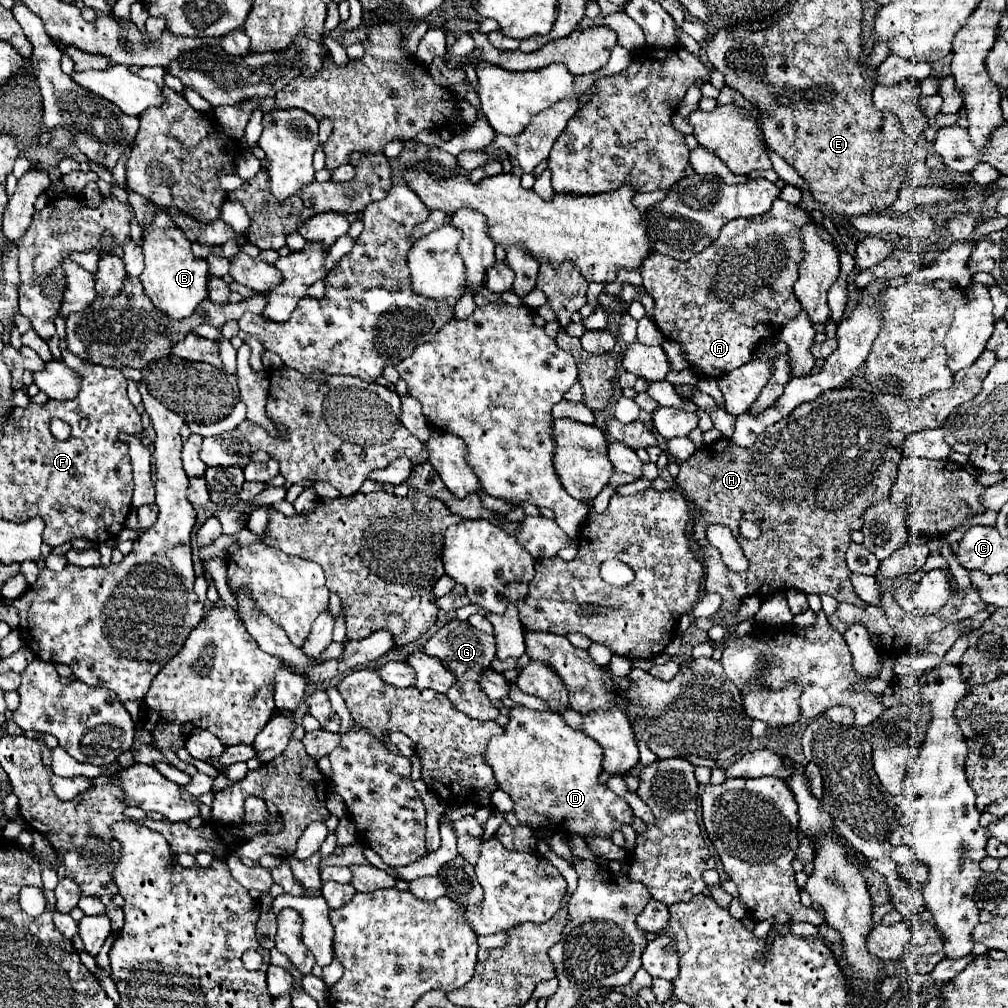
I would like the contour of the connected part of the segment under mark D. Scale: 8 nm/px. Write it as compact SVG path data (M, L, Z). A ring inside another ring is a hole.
M512 707L508 715L508 725L504 733L492 737L486 747L486 765L492 767L498 787L510 795L514 801L514 815L522 825L546 829L548 823L556 821L566 833L578 833L584 839L588 835L610 837L622 825L632 825L634 813L628 803L610 791L606 785L600 785L598 777L602 771L602 747L582 731L570 729L562 715L548 713L548 711L532 711L526 707Z

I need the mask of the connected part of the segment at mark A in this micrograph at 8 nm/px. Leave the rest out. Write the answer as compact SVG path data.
M776 199L770 211L752 219L734 219L722 227L718 239L706 247L702 253L694 255L688 263L680 263L672 257L650 253L640 265L642 285L648 295L654 299L652 321L660 329L660 333L676 341L684 357L688 359L692 371L700 379L718 379L718 375L726 375L732 369L748 363L752 353L766 339L774 339L780 335L780 327L800 315L802 307L792 291L798 279L798 265L804 259L804 243L800 243L800 227L812 221L810 213L798 205L790 205L786 201Z

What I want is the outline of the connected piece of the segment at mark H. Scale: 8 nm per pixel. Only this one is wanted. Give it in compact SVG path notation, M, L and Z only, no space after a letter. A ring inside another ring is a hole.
M984 351L980 359L954 375L954 385L946 391L936 391L924 399L904 399L892 395L874 395L862 389L836 389L826 391L820 399L812 403L802 403L788 415L788 419L780 419L756 439L752 447L732 445L730 439L720 439L712 445L704 445L694 455L690 455L682 465L676 477L678 487L684 491L686 499L692 503L694 527L692 537L700 545L704 555L704 591L718 593L722 597L722 605L711 617L717 625L722 625L723 612L736 613L740 601L748 595L772 597L786 589L798 589L804 593L830 595L838 601L864 605L864 601L856 595L850 583L850 571L844 561L844 553L850 545L850 533L860 531L864 523L864 513L876 501L886 499L890 495L890 487L896 481L896 467L902 457L902 443L908 435L916 431L926 431L932 427L940 427L948 413L952 413L962 403L970 401L982 387L984 375L988 375L990 367L996 363L996 355L992 351ZM748 519L760 527L760 537L748 541L740 535L740 521ZM710 523L724 523L732 529L734 537L740 541L744 555L750 561L750 567L744 573L734 573L726 569L722 563L722 555L718 549L710 547L706 541L706 527Z

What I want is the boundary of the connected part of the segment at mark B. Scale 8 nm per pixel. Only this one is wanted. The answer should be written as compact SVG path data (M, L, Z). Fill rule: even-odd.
M156 209L152 223L142 227L142 255L144 271L138 277L144 285L144 293L152 299L154 307L172 319L182 319L194 313L194 309L208 297L208 263L194 257L190 241L174 225L172 217L162 209Z

